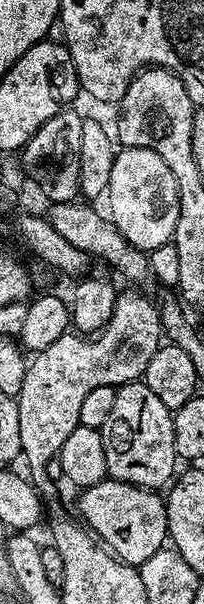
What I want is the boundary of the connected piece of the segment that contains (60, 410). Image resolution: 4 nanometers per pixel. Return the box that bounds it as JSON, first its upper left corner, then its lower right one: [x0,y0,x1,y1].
[19,289,163,479]

